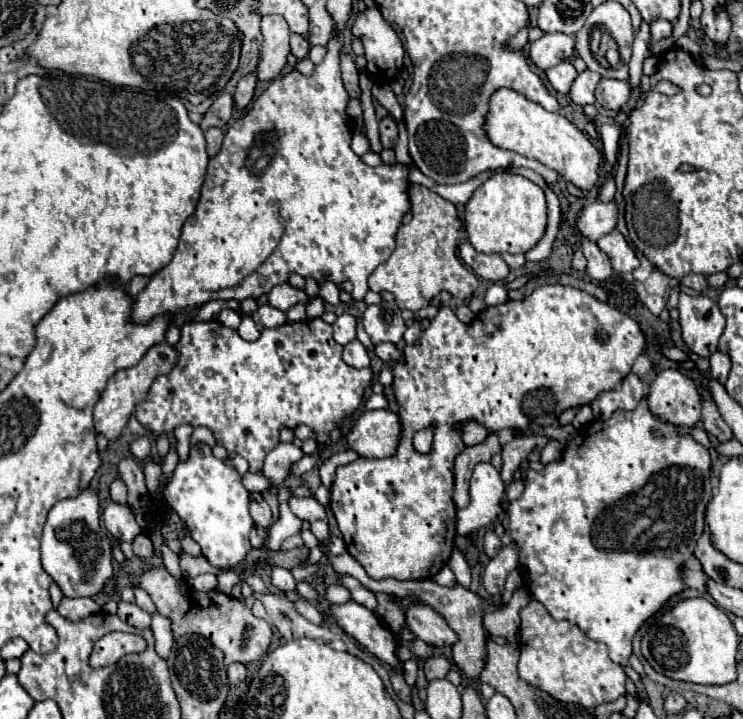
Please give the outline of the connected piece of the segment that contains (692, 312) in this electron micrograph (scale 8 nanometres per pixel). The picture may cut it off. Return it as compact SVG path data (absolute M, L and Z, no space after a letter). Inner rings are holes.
M680 293L678 311L684 343L694 353L710 357L716 351L718 339L724 331L724 315L720 313L718 305L704 295L690 297Z

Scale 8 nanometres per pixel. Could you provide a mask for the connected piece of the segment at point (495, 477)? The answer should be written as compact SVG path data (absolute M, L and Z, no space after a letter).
M478 463L470 479L470 505L458 509L456 531L458 535L468 535L482 527L492 525L500 515L500 499L504 495L504 483L498 469L490 463Z

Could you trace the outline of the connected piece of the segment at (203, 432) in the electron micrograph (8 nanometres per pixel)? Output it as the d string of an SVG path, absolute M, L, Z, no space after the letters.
M196 427L192 431L192 437L190 437L190 445L208 445L208 447L214 447L216 445L216 439L212 437L212 431L210 429L204 429L204 427Z

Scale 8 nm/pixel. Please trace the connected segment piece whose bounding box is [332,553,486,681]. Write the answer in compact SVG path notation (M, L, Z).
M348 553L344 555L334 555L332 559L332 567L342 573L342 575L352 575L354 579L358 579L364 587L368 587L372 593L388 593L388 595L396 595L396 597L412 597L416 601L424 601L426 605L430 605L436 613L440 613L448 625L452 627L452 631L458 635L458 641L452 645L454 649L454 663L460 667L460 671L476 681L478 675L480 675L480 669L484 669L484 645L486 645L486 631L484 631L484 625L482 625L482 609L484 609L484 601L464 589L462 585L456 585L452 589L448 587L442 587L438 583L434 583L432 579L420 579L420 581L398 581L398 579L370 579L364 571L364 567Z

